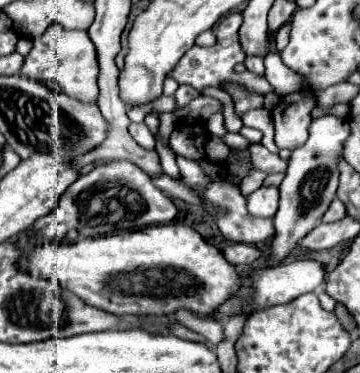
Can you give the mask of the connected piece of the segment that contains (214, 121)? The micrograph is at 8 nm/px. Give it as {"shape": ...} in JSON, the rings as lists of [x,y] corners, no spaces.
{"shape":[[[215,112],[215,114],[211,114],[209,118],[207,118],[207,130],[211,132],[211,134],[215,134],[215,136],[219,136],[219,138],[223,138],[225,134],[229,134],[227,132],[227,128],[225,128],[225,124],[223,124],[223,114],[221,112]]]}

